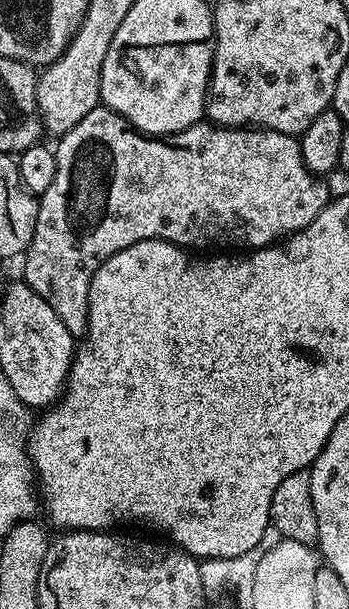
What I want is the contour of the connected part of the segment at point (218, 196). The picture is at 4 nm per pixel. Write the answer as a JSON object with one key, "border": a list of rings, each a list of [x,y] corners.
{"border":[[[99,106],[95,110],[91,110],[91,114],[87,114],[87,118],[83,118],[83,122],[79,122],[79,126],[75,126],[65,135],[62,135],[55,144],[55,151],[57,153],[57,165],[55,166],[55,179],[51,182],[51,186],[46,190],[37,202],[37,217],[35,218],[35,234],[31,238],[31,246],[23,253],[23,261],[25,260],[25,276],[23,276],[24,283],[31,286],[31,290],[35,290],[35,294],[39,294],[39,298],[43,298],[43,302],[47,302],[47,306],[51,306],[51,310],[55,310],[55,314],[59,314],[59,319],[63,322],[63,326],[67,326],[67,330],[75,338],[84,337],[87,330],[87,314],[89,313],[89,291],[91,290],[91,278],[95,274],[95,270],[99,270],[101,261],[111,258],[111,254],[119,254],[119,250],[127,250],[127,246],[135,246],[135,242],[143,242],[144,240],[166,240],[172,244],[179,245],[180,248],[186,250],[252,250],[255,248],[267,248],[270,244],[280,241],[282,238],[293,235],[294,232],[306,228],[315,217],[325,209],[326,204],[331,199],[329,188],[324,184],[320,175],[309,171],[309,167],[303,162],[303,154],[301,153],[301,146],[298,137],[288,136],[282,132],[270,132],[268,128],[254,128],[246,126],[244,128],[226,128],[219,124],[212,122],[202,122],[193,124],[187,130],[179,130],[170,136],[156,137],[147,136],[144,132],[137,131],[132,124],[129,124],[120,116],[119,113],[113,111],[112,108]]]}

